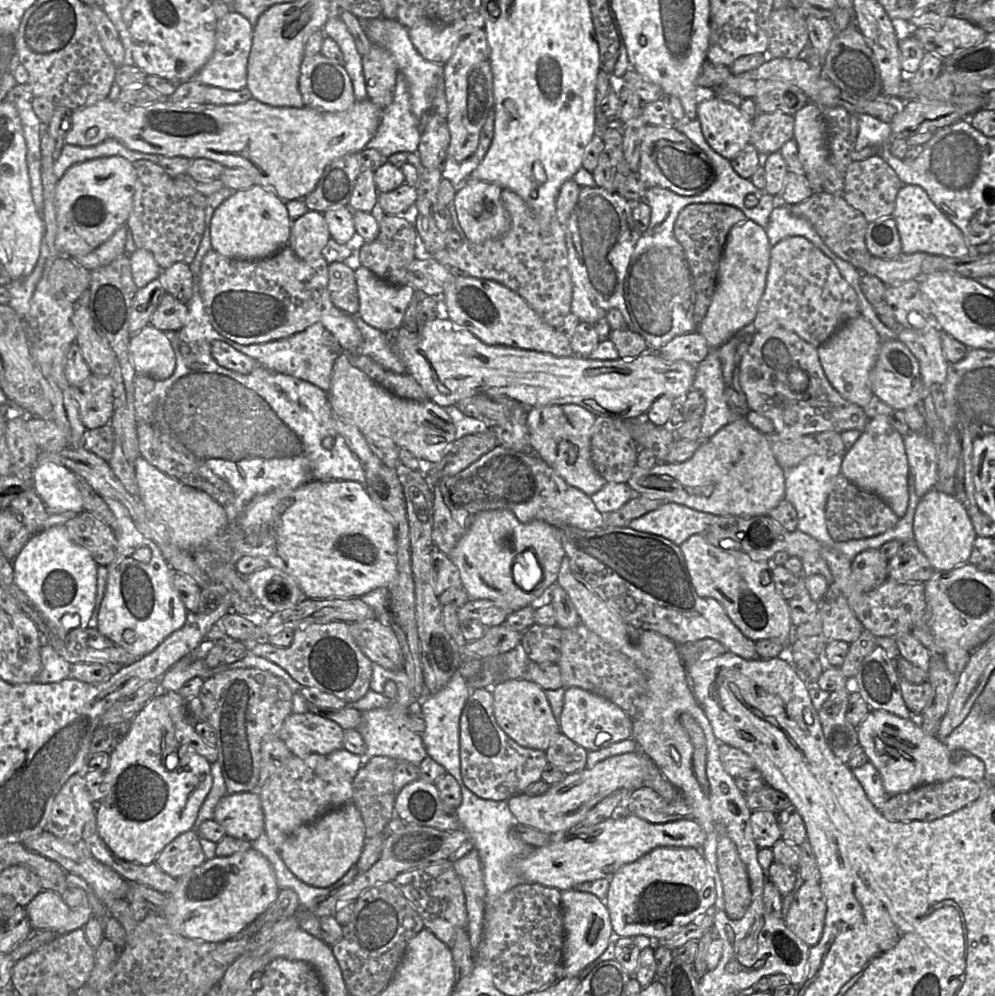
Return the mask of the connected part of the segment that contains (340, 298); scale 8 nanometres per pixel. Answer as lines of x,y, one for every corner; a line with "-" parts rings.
335,261
328,266
328,290
332,303
349,315
359,310
359,296
355,280
355,270

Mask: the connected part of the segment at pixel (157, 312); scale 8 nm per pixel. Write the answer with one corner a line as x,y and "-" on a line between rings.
164,293
152,313
150,324
163,331
178,331
187,321
188,308
169,293

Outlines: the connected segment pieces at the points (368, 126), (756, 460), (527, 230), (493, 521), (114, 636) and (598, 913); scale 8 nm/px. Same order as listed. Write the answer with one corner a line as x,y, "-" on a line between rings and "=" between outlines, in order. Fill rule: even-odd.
251,98
249,101
241,104
235,105
213,105
213,104
201,104
197,106
184,107
180,105
175,105
168,101
158,102
154,104
149,104
146,106
139,107
124,107
122,103
118,100
112,101
104,99
99,101
91,106
73,111
72,114
72,126
70,131
65,137
65,143
76,145
80,147
91,147
98,145
105,140
115,139
125,145
127,148
133,151
147,153
147,154
156,154
166,157
185,157
187,159
197,159
197,158
206,158
212,161
215,161
224,167
228,168
242,168
247,170
255,184
260,185
264,188
272,190
280,199
283,201
291,201
296,199
304,199
309,193
311,193
319,178
321,177
325,167
329,165
332,161
350,154
350,153
359,153
366,148
367,143
372,139
376,134
377,129
380,125
381,120
381,111
376,104
374,104
369,98
363,101
355,101
355,103
347,110
341,112
326,112
323,110
310,108
310,107
273,107
267,104
264,104
254,98
=
745,417
734,418
711,438
704,440
694,455
685,462
657,463
650,469
636,465
626,484
639,496
678,503
720,516
768,515
786,495
784,469
777,463
765,434
755,429
=
573,180
562,184
556,199
556,212
549,225
540,225
537,216
519,195
503,189
501,199
511,222
510,229
504,235
482,243
463,239
456,250
445,248
432,258
452,275
502,284
522,297
548,325
557,328
571,312
573,285
568,264
566,228
580,189
=
495,509
495,510
486,510
486,511
481,511
479,513
477,513
473,519
472,522
468,528
468,530
465,532
465,534
459,539
459,541
457,542
457,544
455,545
455,547
452,549
452,551
449,553
449,558
450,560
456,565
456,567
459,570
460,573
460,579
461,579
461,583
463,588
465,589
468,597
470,599
487,599
487,600
491,600
494,603
496,603
497,605
509,609
512,612
515,612
519,609
522,609
526,606
535,606
537,604
539,604
540,602
546,600
548,598
548,593
551,590
551,588
556,584
556,580
558,577
558,573
561,567
561,563
562,560
565,556
565,551
562,545
562,540
561,540
561,534
560,534
560,530
559,528
549,525
548,523
546,523
543,520
532,520
528,523
521,523
517,517
515,516
515,514
507,509
-
526,550
531,550
535,555
536,558
539,562
539,565
541,567
542,570
542,575
541,575
541,580
540,582
537,584
537,586
532,586
532,589
526,589
525,587
530,587
530,586
524,586
522,584
519,583
519,580
516,578
513,578
513,574
512,574
512,565
516,559
516,557
523,553
=
102,497
117,519
117,531
114,531
117,539
117,550
114,560
107,566
108,578
103,601
98,614
98,631
125,649
128,653
140,659
151,653
171,633
181,628
185,621
188,610
181,601
173,585
175,570
168,565
158,545
145,537
131,519
127,508
118,500
-
125,630
133,630
137,638
134,643
127,643
123,638
=
576,889
561,892
561,902
565,931
562,948
564,977
580,977
580,972
596,960
614,939
610,914
597,896

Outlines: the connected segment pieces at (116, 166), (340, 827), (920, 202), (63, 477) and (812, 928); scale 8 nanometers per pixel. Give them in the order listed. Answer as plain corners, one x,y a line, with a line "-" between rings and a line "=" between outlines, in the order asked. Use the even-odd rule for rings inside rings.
120,156
96,158
72,165
58,180
55,190
57,235
55,248
60,256
84,256
107,241
117,228
126,224
133,205
137,173
133,164
=
352,803
328,812
314,822
298,827
280,847
280,856
289,870
304,883
327,888
355,866
366,842
365,825
357,806
=
902,185
896,196
892,218
900,236
901,252
905,254
926,253
960,258
970,252
961,230
935,206
925,190
918,185
=
53,462
37,463
32,473
33,488
50,514
84,511
79,482
72,471
=
803,882
784,922
799,939
812,947
822,936
826,911
826,899
819,883

